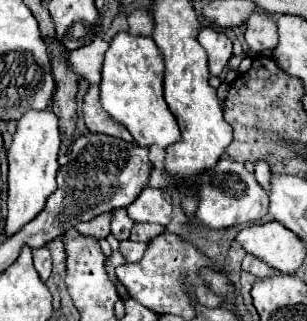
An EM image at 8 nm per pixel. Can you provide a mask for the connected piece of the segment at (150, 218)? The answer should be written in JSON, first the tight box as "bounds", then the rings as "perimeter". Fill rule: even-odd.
{"bounds":[127,188,171,226],"perimeter":[[[145,188],[139,198],[127,206],[127,214],[135,222],[157,222],[167,226],[171,222],[171,202],[161,188]]]}

